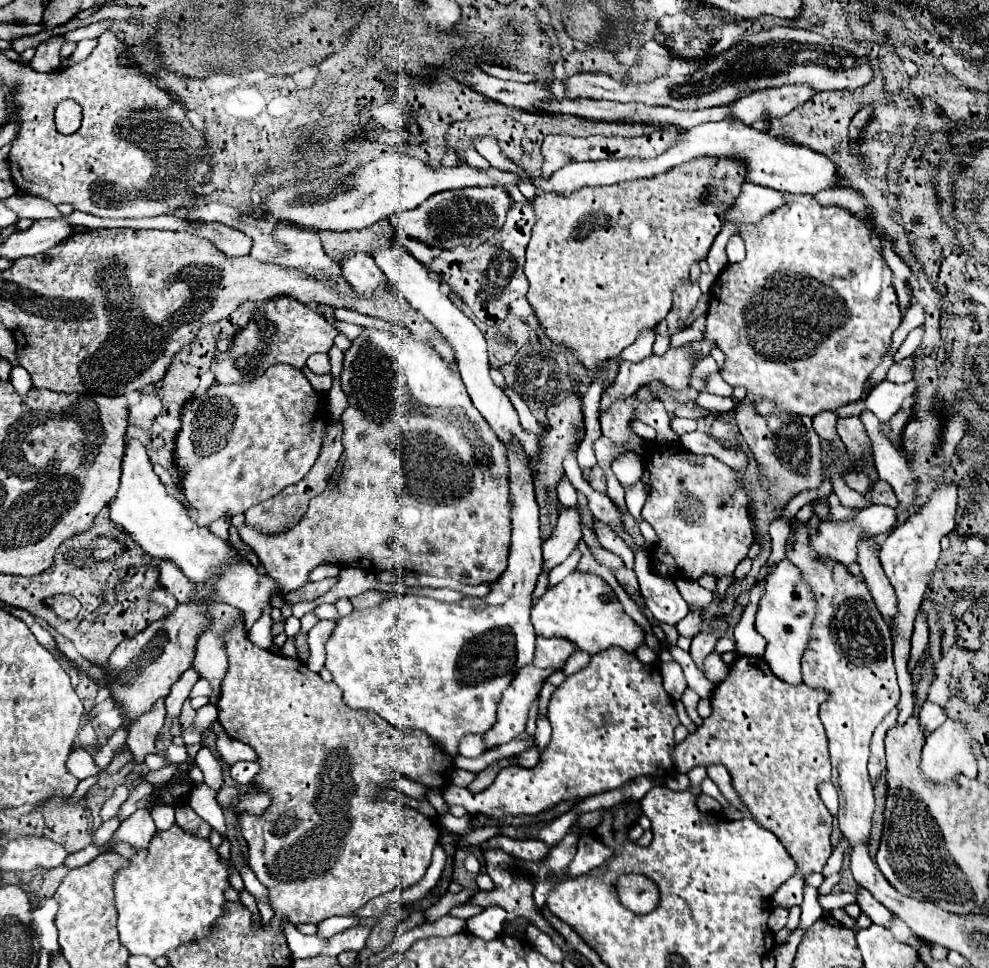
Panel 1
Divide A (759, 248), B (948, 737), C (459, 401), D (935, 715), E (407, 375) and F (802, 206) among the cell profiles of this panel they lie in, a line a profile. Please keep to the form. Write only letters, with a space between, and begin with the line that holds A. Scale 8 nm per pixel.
A F
B
C E
D

